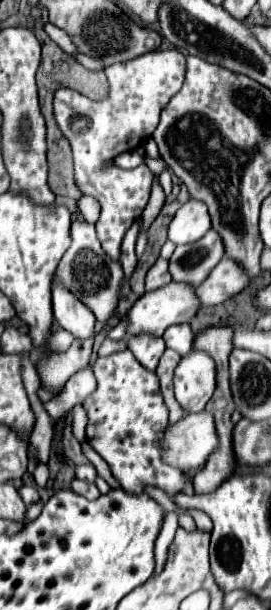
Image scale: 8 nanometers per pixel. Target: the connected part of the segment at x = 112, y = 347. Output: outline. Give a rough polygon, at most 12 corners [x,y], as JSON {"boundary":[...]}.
{"boundary":[[105,339],[99,355],[111,355],[127,349],[125,339]]}

